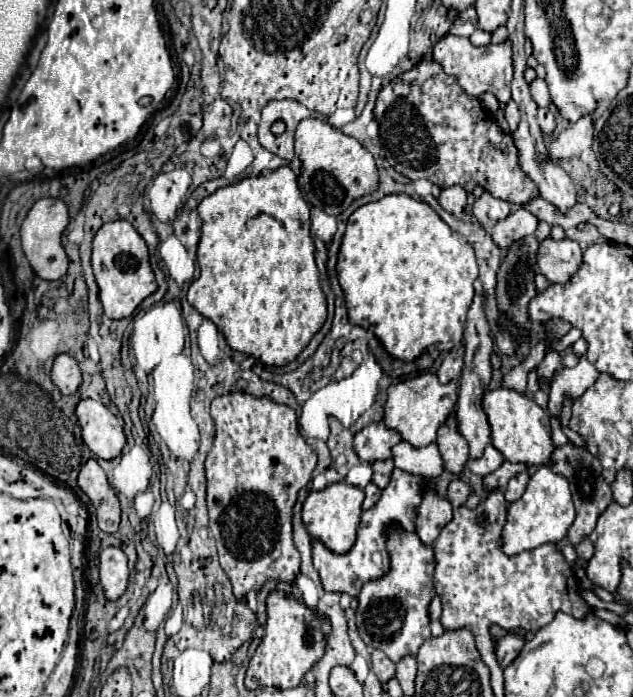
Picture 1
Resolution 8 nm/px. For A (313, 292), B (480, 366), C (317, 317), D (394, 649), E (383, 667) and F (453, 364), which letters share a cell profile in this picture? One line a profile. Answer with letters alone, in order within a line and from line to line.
A C
B
D
E
F

